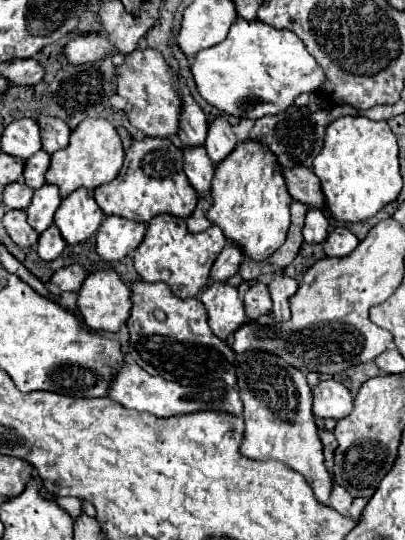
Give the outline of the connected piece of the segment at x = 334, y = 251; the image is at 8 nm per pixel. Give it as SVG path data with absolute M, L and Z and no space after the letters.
M336 228L324 240L326 256L336 256L336 258L348 256L356 246L358 246L358 238L348 228Z

